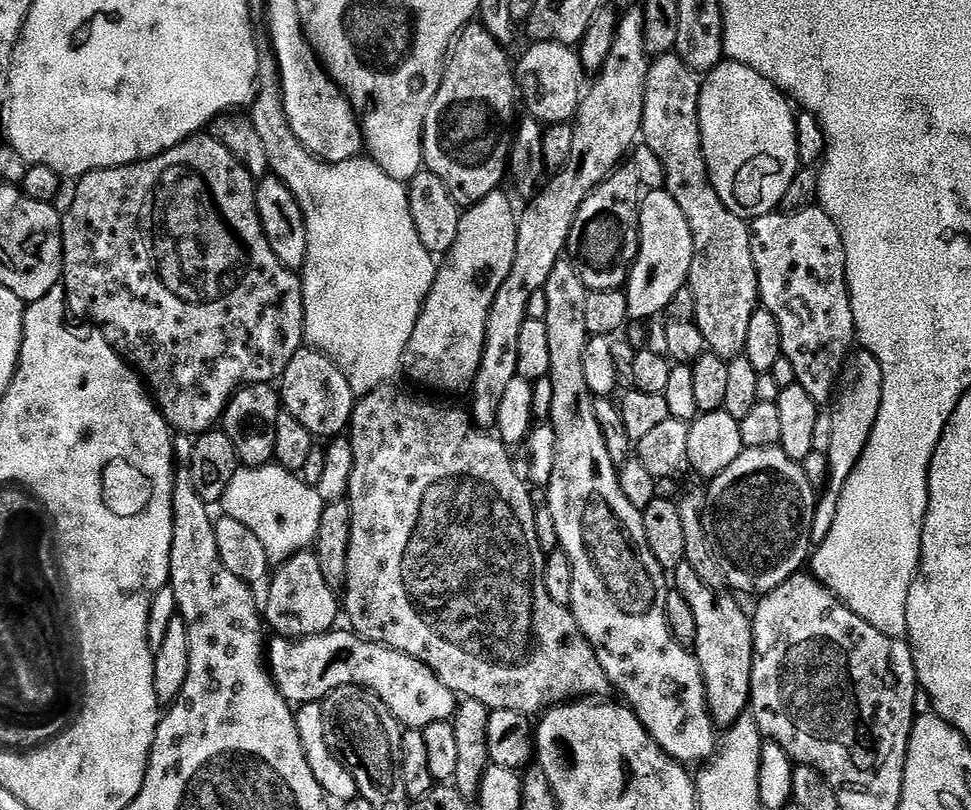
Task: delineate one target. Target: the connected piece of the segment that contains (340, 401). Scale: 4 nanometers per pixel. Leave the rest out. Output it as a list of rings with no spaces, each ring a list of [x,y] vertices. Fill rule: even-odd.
[[[300,347],[280,377],[278,391],[283,411],[298,418],[298,422],[310,430],[312,437],[340,438],[349,431],[358,397],[350,390],[350,382],[346,382],[342,370],[338,370],[329,356],[323,356],[314,348]]]

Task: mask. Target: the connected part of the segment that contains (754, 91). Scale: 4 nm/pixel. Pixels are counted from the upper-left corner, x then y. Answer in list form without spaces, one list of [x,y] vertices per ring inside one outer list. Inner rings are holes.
[[[725,59],[703,77],[700,85],[700,145],[704,151],[704,162],[708,177],[718,194],[718,198],[722,198],[726,210],[730,210],[730,214],[734,214],[746,222],[760,222],[763,221],[764,217],[773,215],[777,211],[776,207],[783,202],[784,195],[791,190],[792,183],[796,180],[796,171],[800,168],[800,144],[796,141],[796,120],[792,117],[791,107],[793,108],[793,105],[785,93],[769,82],[765,76],[758,74],[753,68],[745,64]]]

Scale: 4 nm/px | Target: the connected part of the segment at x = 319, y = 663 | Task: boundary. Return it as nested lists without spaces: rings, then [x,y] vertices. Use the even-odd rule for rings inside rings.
[[[333,630],[330,632],[323,632],[321,636],[310,636],[306,640],[297,640],[295,642],[287,638],[276,638],[273,639],[273,644],[271,641],[270,647],[267,649],[266,658],[270,663],[270,671],[272,673],[273,679],[276,681],[276,688],[284,695],[285,700],[293,706],[299,706],[302,704],[314,704],[320,701],[323,701],[325,696],[329,696],[331,692],[337,691],[341,688],[352,688],[357,686],[356,684],[361,684],[364,688],[369,688],[374,695],[377,696],[379,703],[383,707],[390,710],[390,714],[395,718],[397,724],[403,726],[408,730],[428,730],[428,727],[431,724],[440,724],[443,722],[451,721],[452,717],[456,714],[456,708],[458,705],[458,697],[455,692],[452,692],[448,689],[445,684],[437,678],[437,676],[430,671],[428,667],[425,666],[422,662],[418,662],[418,658],[414,658],[410,654],[405,652],[399,652],[393,648],[387,648],[385,644],[376,644],[373,640],[364,640],[361,636],[356,635],[355,632],[351,630],[345,630],[345,632],[340,632],[341,630]]]

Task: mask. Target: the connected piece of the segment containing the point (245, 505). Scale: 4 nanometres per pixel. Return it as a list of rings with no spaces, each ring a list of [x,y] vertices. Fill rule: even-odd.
[[[273,462],[263,468],[237,467],[234,478],[230,478],[230,486],[226,486],[223,515],[247,526],[258,542],[266,545],[269,559],[283,559],[286,552],[292,550],[291,546],[308,548],[316,543],[325,502],[311,483],[303,484],[300,479],[297,473],[288,472]]]

